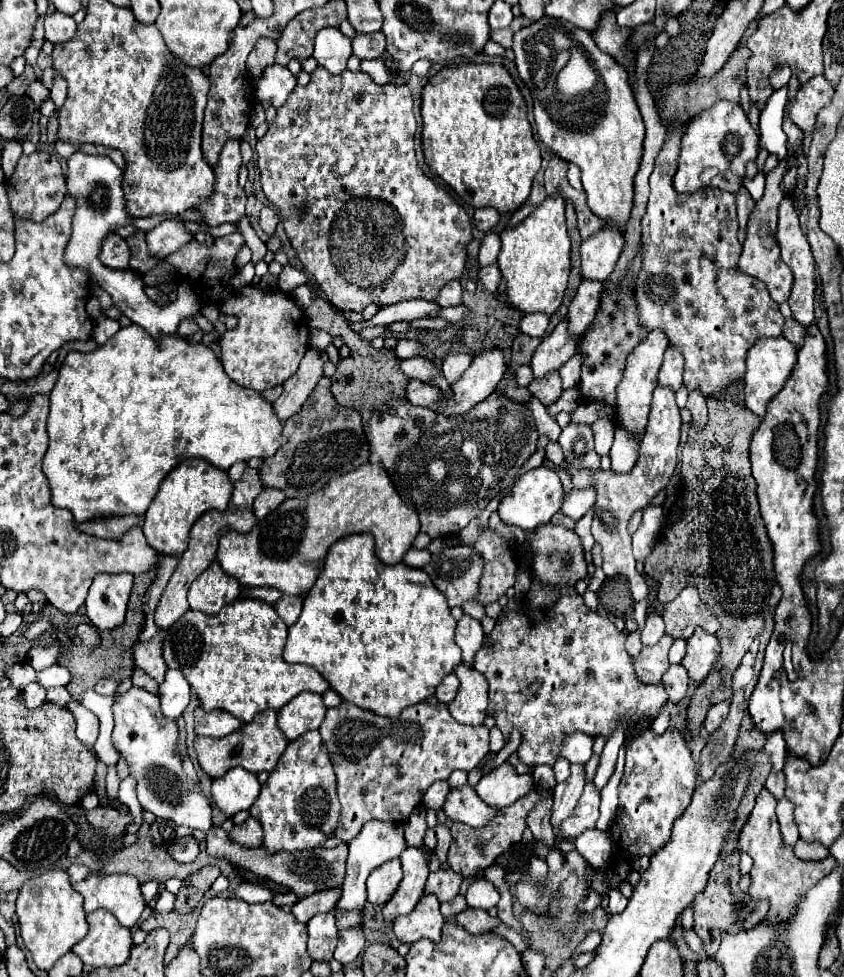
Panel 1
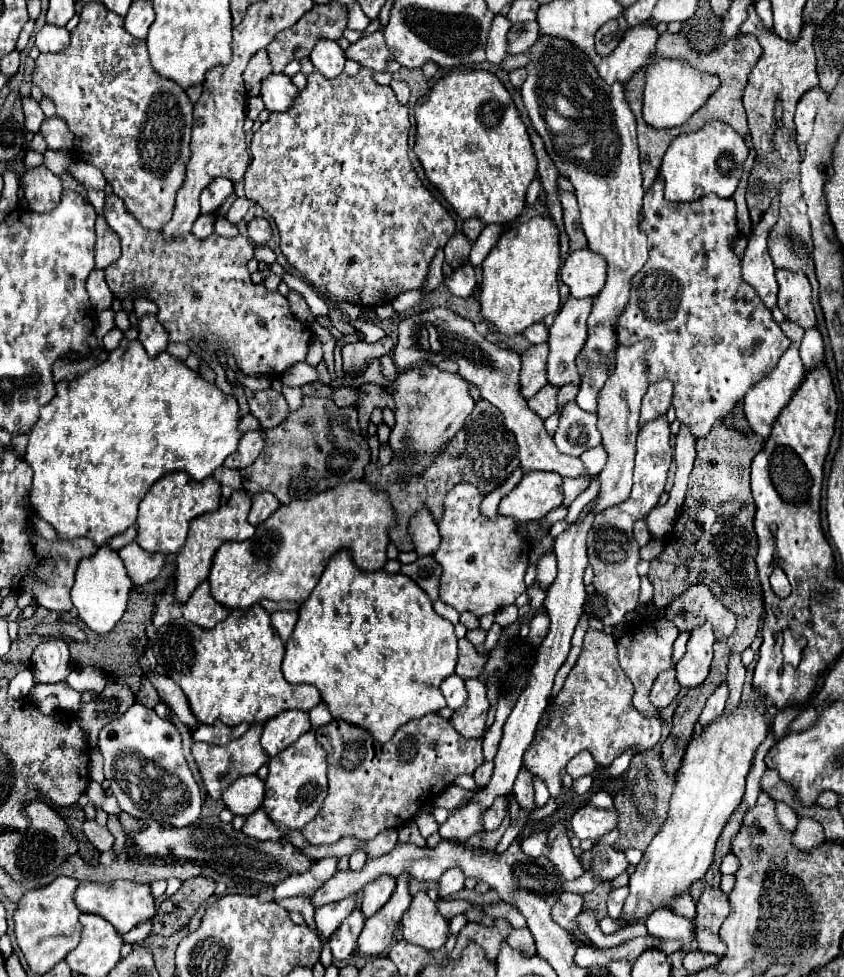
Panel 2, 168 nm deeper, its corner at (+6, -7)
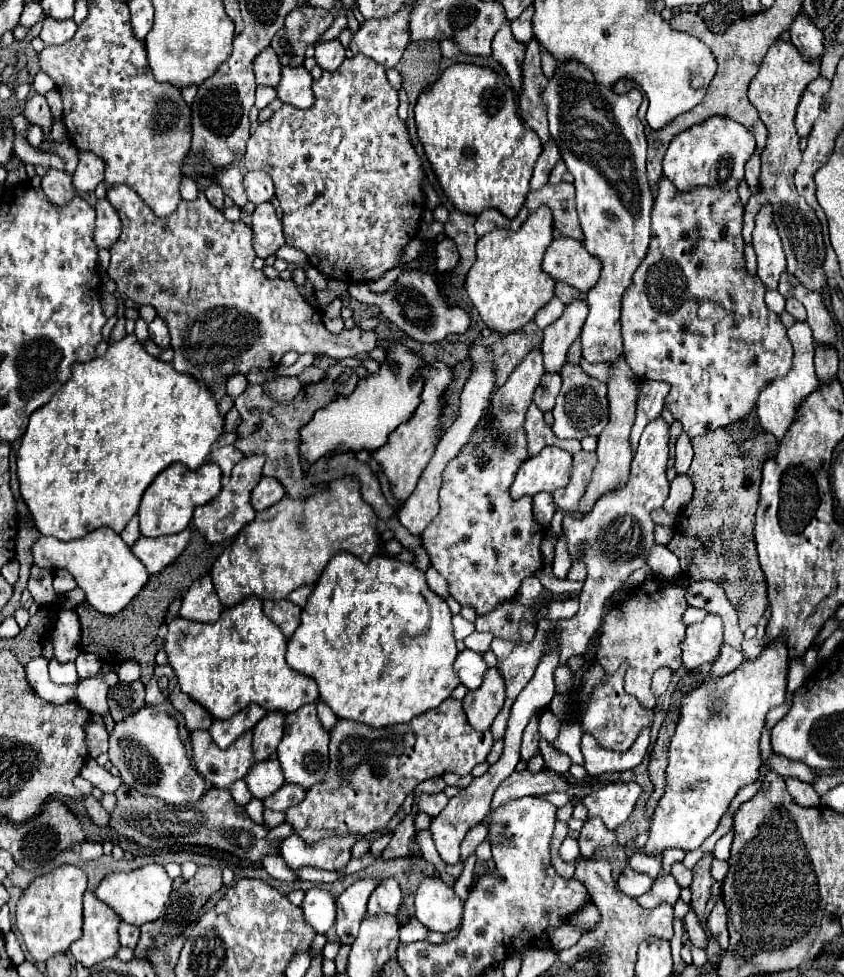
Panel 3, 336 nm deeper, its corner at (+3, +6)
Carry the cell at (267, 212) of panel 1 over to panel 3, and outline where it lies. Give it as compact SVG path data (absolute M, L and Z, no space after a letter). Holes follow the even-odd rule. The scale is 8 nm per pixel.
M262 203L252 213L252 235L252 247L260 259L276 255L276 251L284 245L282 221L278 219L272 203Z

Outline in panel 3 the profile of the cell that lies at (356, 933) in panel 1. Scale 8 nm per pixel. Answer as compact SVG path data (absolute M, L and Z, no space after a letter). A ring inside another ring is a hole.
M374 877L360 879L360 881L352 883L342 895L336 897L336 923L334 923L334 927L336 927L336 935L342 945L354 943L354 939L358 935L360 921L366 915L366 903L378 883L380 881Z

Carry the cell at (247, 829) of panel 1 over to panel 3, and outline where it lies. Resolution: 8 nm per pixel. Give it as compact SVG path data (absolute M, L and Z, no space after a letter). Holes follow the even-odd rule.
M286 783L274 795L264 799L264 807L272 809L272 811L288 811L292 805L298 805L304 799L304 795L306 795L306 791L302 787Z

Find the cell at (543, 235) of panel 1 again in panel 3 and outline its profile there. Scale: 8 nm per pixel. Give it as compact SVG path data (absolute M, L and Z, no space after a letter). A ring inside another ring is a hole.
M538 207L536 211L532 211L518 231L496 229L496 231L490 231L488 235L478 239L476 261L466 275L464 287L466 287L466 293L472 301L472 305L476 307L478 315L482 317L482 321L488 329L492 329L500 335L514 333L514 331L522 329L528 321L532 321L536 311L540 307L544 307L554 297L554 285L556 283L552 281L550 275L546 275L542 271L542 257L544 257L544 251L550 243L552 243L552 215L550 215L548 207Z

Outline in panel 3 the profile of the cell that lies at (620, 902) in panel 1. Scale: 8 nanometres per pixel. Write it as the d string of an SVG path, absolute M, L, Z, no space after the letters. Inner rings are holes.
M626 867L618 877L618 887L630 897L638 897L638 895L646 893L648 887L652 887L652 883L654 883L654 879L648 873L634 871L632 867Z

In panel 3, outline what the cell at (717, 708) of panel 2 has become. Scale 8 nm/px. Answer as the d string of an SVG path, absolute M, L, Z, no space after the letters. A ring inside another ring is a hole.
M724 643L724 645L722 645L722 653L720 653L720 657L714 661L710 673L712 673L714 677L722 677L722 675L734 671L742 661L744 661L742 651L738 651L738 649L734 649L732 645L726 645L726 643Z

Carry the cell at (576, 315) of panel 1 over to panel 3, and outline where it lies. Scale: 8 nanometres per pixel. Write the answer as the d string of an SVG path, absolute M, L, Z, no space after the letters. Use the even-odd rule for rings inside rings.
M572 301L564 315L544 329L542 341L542 355L544 355L544 369L548 373L558 373L566 363L566 353L570 345L580 335L584 319L588 315L588 305L584 301Z

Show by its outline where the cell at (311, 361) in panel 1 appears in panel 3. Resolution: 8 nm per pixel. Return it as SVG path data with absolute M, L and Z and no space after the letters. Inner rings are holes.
M232 407L232 409L226 413L224 419L226 419L226 421L224 421L224 431L226 431L226 433L232 433L232 431L240 425L240 415L238 415L236 407Z

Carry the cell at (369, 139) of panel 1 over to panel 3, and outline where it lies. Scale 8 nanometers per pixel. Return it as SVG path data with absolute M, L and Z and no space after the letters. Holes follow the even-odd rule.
M356 55L354 59L346 59L338 67L338 71L334 71L334 73L324 71L322 79L314 81L314 97L316 97L316 101L314 101L314 107L310 107L310 109L296 109L292 105L284 105L282 109L274 111L272 119L260 123L258 129L248 139L248 149L246 149L244 165L246 165L248 171L262 169L262 171L272 175L274 187L276 187L276 197L278 197L280 207L284 211L282 223L284 223L286 245L302 249L308 255L310 265L314 265L328 279L338 279L338 281L344 281L344 283L370 283L370 281L380 279L388 269L396 267L396 261L402 255L404 245L418 231L418 223L420 223L420 215L422 215L422 205L424 205L422 165L420 165L420 159L418 159L418 155L414 151L414 145L408 139L406 125L396 115L398 93L388 83L386 69L380 63L376 63L374 59L364 57L364 55Z

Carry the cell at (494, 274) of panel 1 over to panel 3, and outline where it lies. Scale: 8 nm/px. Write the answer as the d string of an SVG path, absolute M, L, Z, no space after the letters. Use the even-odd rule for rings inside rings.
M442 239L434 243L434 251L436 251L436 269L438 273L450 271L456 263L458 263L458 251L452 239Z

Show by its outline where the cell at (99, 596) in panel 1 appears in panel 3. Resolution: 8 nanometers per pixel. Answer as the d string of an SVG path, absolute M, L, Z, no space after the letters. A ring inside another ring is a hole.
M100 527L74 541L40 537L32 545L32 557L32 565L42 569L68 569L78 587L86 591L88 603L106 615L116 615L120 609L124 609L148 581L146 567L140 563L140 559L136 559L136 555L132 555L132 549L110 527Z

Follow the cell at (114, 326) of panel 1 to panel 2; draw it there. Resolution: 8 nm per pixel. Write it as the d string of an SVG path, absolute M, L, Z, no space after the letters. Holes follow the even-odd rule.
M119 328L109 330L109 332L105 334L105 338L103 338L103 346L105 346L105 350L115 350L115 348L119 346L121 338L123 338L123 332L121 332Z

